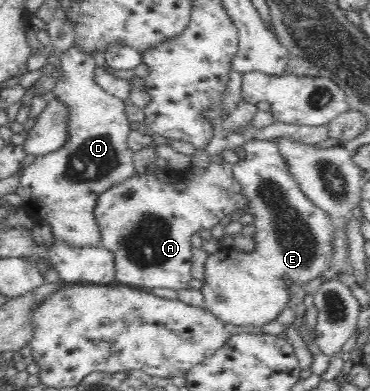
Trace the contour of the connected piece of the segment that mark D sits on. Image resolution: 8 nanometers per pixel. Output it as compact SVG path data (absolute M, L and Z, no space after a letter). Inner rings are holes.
M72 45L70 49L67 49L60 55L61 69L63 70L62 77L56 82L53 91L50 93L49 97L58 99L62 101L63 105L68 107L70 110L70 123L68 123L68 141L64 147L60 147L58 151L48 153L43 156L36 156L34 162L22 171L18 187L16 188L16 193L21 197L20 207L24 209L25 213L32 217L35 223L49 223L54 242L62 241L68 243L71 247L100 247L99 241L101 238L100 228L98 227L98 222L94 217L94 208L97 204L98 197L101 193L104 193L110 186L116 185L117 183L122 183L123 181L129 180L132 175L136 173L134 169L134 164L132 164L132 156L135 152L128 146L128 135L131 132L130 122L128 122L128 117L126 116L125 104L122 99L115 97L114 95L108 94L104 89L102 89L98 82L95 80L96 63L94 62L94 56L88 55L83 51L80 51L75 45Z

